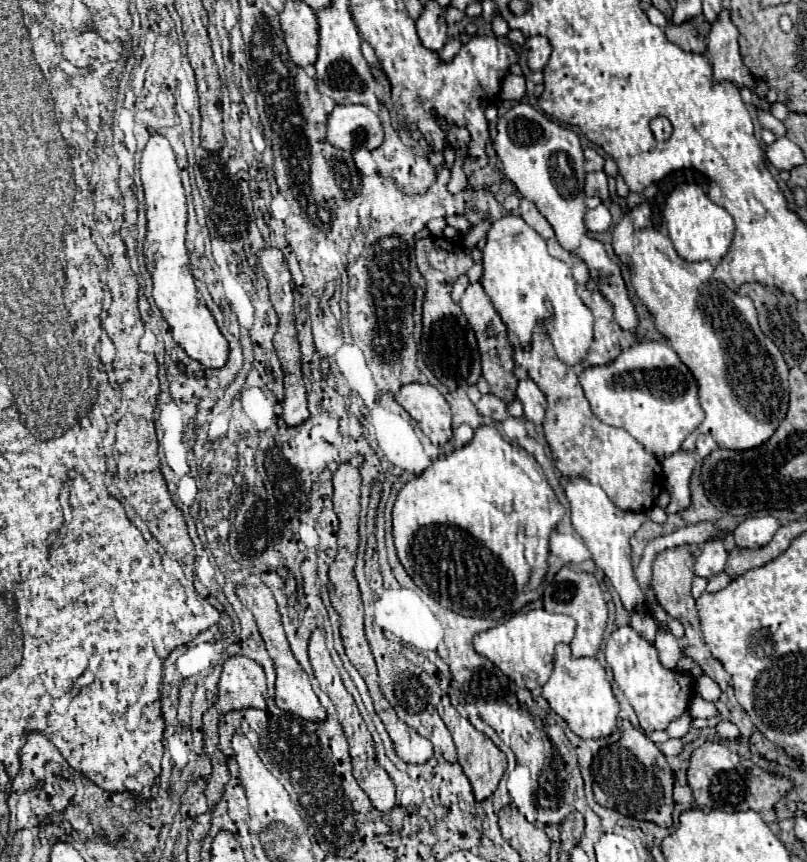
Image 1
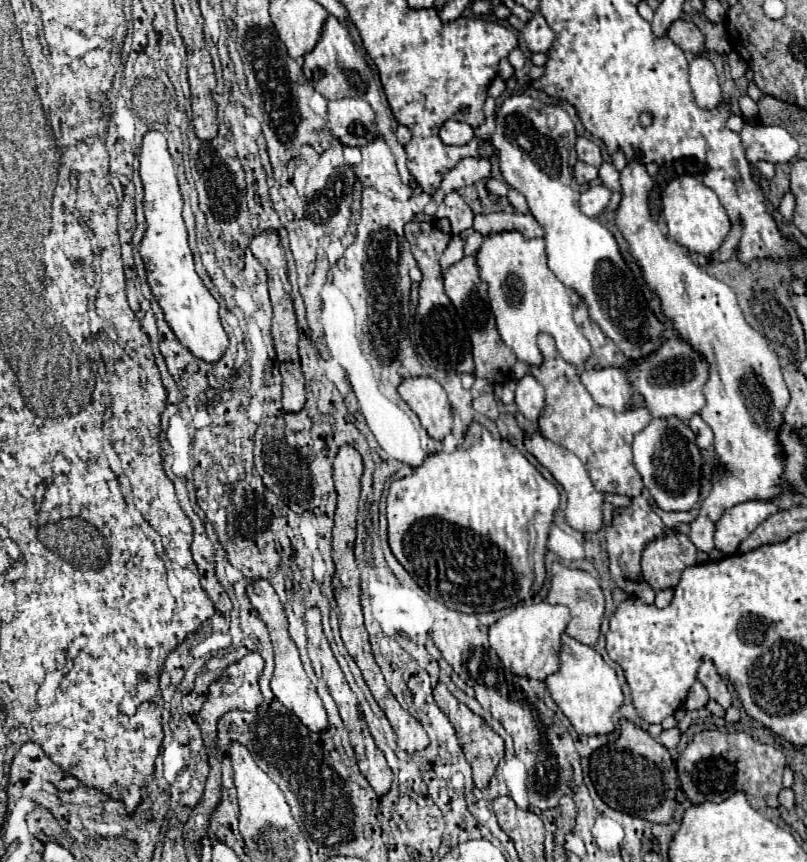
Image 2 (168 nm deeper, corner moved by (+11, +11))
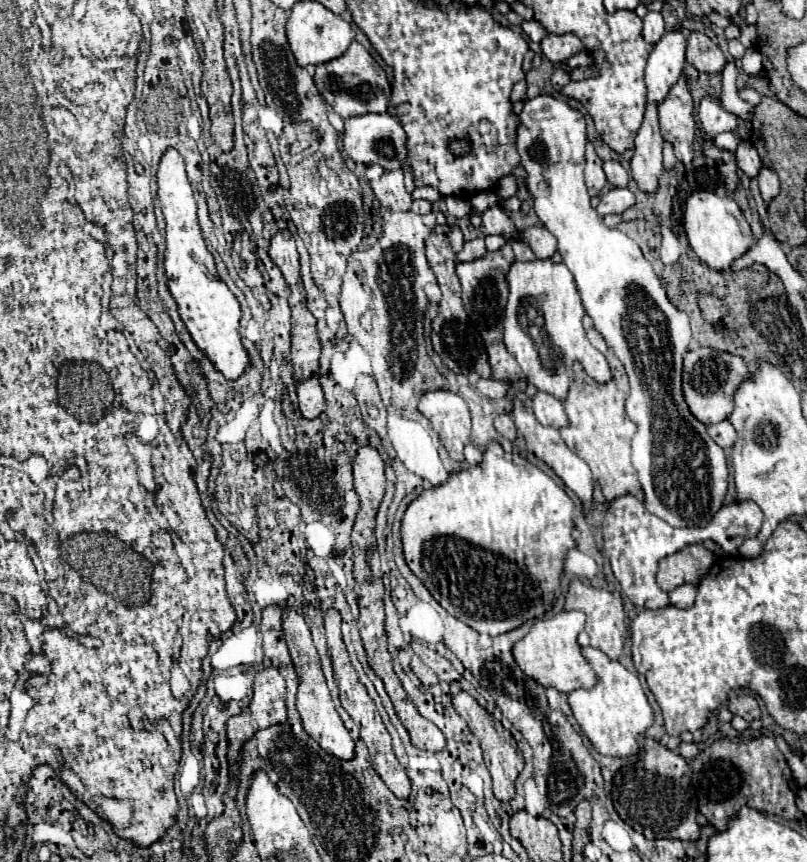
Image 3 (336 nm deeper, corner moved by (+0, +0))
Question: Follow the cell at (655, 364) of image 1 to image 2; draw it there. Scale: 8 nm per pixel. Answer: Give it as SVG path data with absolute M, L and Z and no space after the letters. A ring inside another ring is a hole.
M671 338L661 344L655 352L627 362L627 366L607 366L607 368L591 368L579 374L581 384L587 388L595 404L605 406L613 412L625 412L633 406L633 396L643 396L647 410L653 418L679 418L689 420L693 414L705 406L703 384L709 376L709 366L701 356L683 340Z

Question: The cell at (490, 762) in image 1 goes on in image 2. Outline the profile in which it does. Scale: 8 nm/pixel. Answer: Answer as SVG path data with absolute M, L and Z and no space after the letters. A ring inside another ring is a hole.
M439 682L439 684L433 688L433 698L435 698L437 706L441 708L441 712L445 712L445 716L447 716L449 722L453 724L453 728L455 728L455 732L457 732L457 740L459 740L459 744L461 744L461 748L463 748L463 754L465 754L467 762L469 762L471 768L473 768L473 782L475 782L475 786L477 786L479 790L483 790L483 788L489 784L489 780L493 778L499 760L503 758L503 740L499 738L499 734L495 734L495 732L491 730L491 726L487 726L487 722L485 722L483 718L475 716L467 706L463 706L461 702L457 702L457 700L453 698L453 694L447 690L445 684Z

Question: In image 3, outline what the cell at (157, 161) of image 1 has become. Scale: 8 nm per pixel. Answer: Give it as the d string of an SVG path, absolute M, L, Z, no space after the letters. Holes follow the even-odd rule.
M176 149L162 155L158 167L158 199L166 219L166 277L168 289L178 303L180 317L194 343L208 355L226 379L238 379L250 367L250 355L240 341L240 303L228 285L218 277L212 253L206 249L196 217L196 199L184 171L184 157Z

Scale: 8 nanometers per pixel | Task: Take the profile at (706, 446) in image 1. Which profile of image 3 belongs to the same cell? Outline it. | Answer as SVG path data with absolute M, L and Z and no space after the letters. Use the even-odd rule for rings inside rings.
M720 421L714 425L708 425L708 435L724 449L730 449L736 441L736 431L730 421Z

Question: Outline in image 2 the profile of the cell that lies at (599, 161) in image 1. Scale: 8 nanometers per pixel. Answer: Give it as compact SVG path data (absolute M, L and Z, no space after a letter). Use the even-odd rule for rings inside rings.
M577 138L577 146L575 148L577 148L577 158L581 162L591 164L595 168L601 166L601 162L603 162L601 150L599 150L599 146L593 140L589 140L589 138Z

